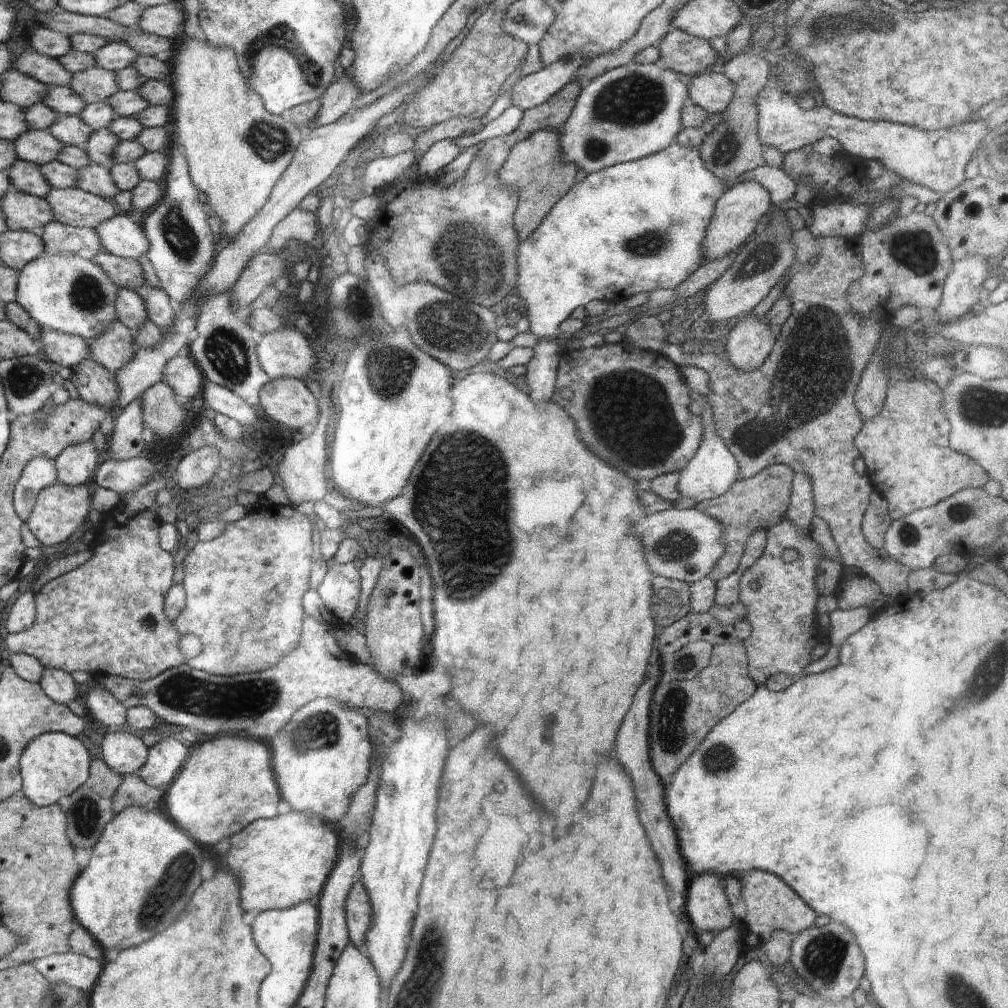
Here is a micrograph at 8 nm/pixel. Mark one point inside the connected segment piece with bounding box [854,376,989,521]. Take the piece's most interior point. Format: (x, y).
(905, 448)

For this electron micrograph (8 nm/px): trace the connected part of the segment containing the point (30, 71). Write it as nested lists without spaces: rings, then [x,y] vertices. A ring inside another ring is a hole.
[[[26,50],[12,58],[12,68],[36,78],[46,87],[68,86],[74,76],[74,72],[68,72],[68,68],[62,68],[56,58],[43,56],[34,50]]]

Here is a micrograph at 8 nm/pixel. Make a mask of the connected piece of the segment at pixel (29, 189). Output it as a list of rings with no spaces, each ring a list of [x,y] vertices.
[[[17,159],[6,174],[10,185],[19,192],[45,199],[46,194],[50,191],[51,187],[42,177],[39,166],[36,164]]]

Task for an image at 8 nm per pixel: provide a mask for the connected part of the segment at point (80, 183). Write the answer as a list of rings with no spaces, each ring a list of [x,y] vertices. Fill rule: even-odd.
[[[89,162],[87,166],[78,169],[78,179],[75,187],[82,191],[103,197],[104,199],[113,199],[120,191],[116,189],[111,180],[109,169],[106,166]]]

